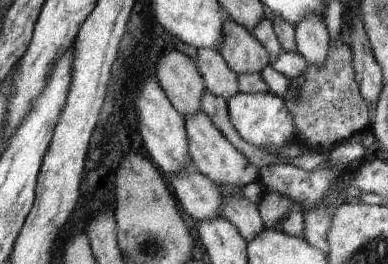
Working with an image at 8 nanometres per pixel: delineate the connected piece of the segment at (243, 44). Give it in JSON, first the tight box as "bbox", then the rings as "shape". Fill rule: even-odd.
{"bbox":[219,16,271,74],"shape":[[[224,16],[219,51],[237,74],[260,73],[271,61],[262,44],[230,16]]]}

